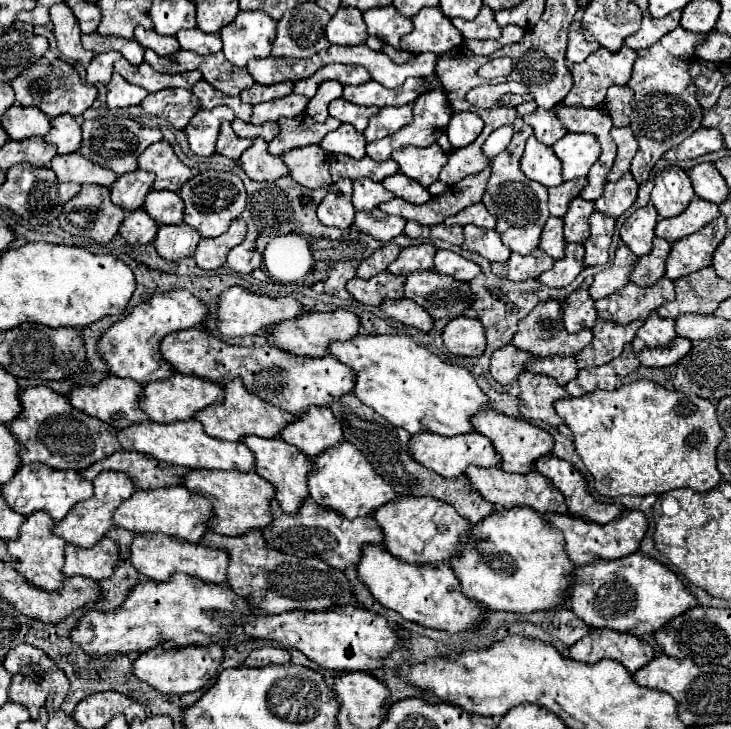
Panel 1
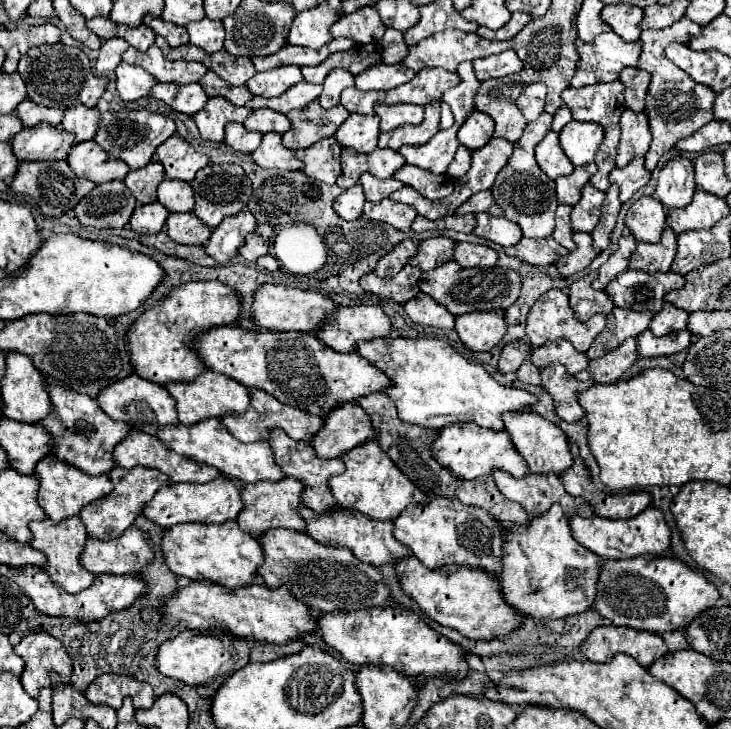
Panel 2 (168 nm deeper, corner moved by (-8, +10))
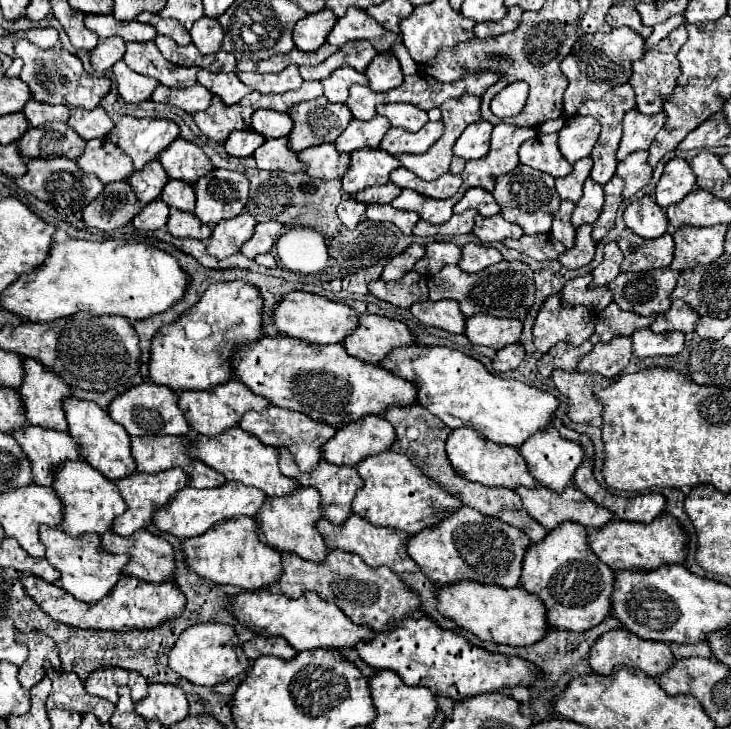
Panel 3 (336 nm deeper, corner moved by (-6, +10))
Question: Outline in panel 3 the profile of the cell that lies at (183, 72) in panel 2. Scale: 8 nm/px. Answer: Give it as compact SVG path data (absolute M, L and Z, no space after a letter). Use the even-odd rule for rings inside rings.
M128 42L124 62L138 74L150 76L164 86L172 88L186 88L196 84L198 66L186 68L170 64L154 42Z

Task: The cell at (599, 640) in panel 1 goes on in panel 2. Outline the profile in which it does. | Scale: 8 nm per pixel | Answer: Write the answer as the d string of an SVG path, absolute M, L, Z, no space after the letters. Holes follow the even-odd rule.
M602 624L588 634L586 642L580 646L580 652L592 662L608 662L614 654L624 652L630 654L640 666L648 668L652 660L664 656L668 648L658 634Z

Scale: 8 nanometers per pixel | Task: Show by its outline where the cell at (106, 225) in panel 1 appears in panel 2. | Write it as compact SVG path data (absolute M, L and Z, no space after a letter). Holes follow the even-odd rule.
M120 180L98 184L74 208L82 226L122 228L128 224L136 206L136 198Z

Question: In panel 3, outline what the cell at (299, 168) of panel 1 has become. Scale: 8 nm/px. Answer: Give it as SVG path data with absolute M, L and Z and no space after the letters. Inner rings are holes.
M320 144L306 148L298 154L298 158L308 166L308 174L312 178L332 180L342 178L350 166L350 154L342 154L334 148L334 144Z

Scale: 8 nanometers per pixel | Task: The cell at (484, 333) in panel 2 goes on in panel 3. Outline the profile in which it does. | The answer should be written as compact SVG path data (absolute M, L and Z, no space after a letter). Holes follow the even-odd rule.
M478 314L478 316L472 316L466 320L464 334L468 336L468 340L472 344L500 350L504 346L518 342L518 338L522 334L522 322Z

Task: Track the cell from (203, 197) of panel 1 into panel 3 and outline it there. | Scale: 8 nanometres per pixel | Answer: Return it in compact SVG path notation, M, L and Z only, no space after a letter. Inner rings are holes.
M214 168L196 184L194 214L208 226L238 216L248 202L248 178L242 172Z

